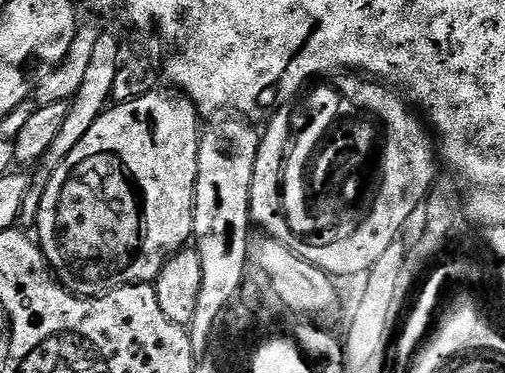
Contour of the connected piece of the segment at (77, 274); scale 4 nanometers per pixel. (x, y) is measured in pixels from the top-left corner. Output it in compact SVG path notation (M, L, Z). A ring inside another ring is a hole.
M147 90L144 95L136 95L126 103L114 103L107 106L88 133L84 134L80 143L72 149L68 157L51 175L51 179L44 189L43 200L40 201L36 222L36 241L46 255L46 260L52 264L63 287L73 291L75 295L97 297L108 291L115 291L117 287L129 287L136 283L153 284L158 274L164 269L170 256L178 254L191 242L194 227L194 198L197 185L197 159L200 140L200 112L195 103L188 96L177 90L166 91Z

